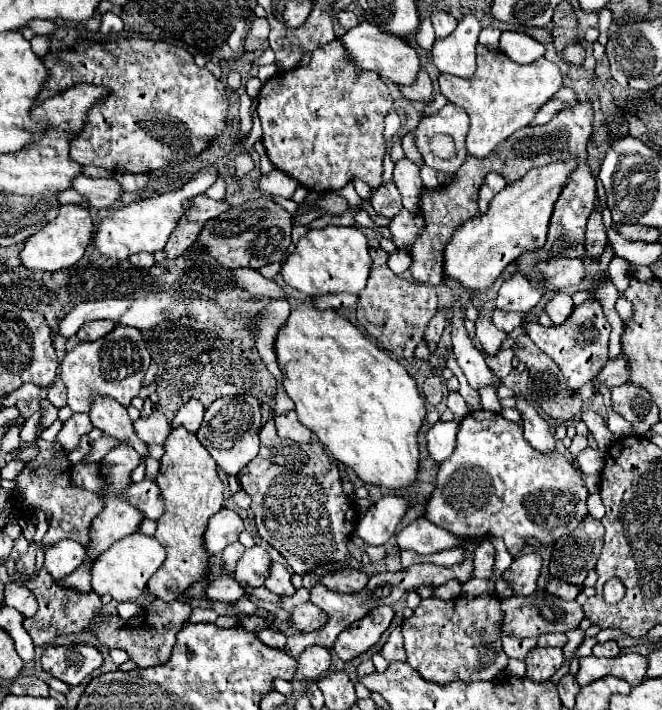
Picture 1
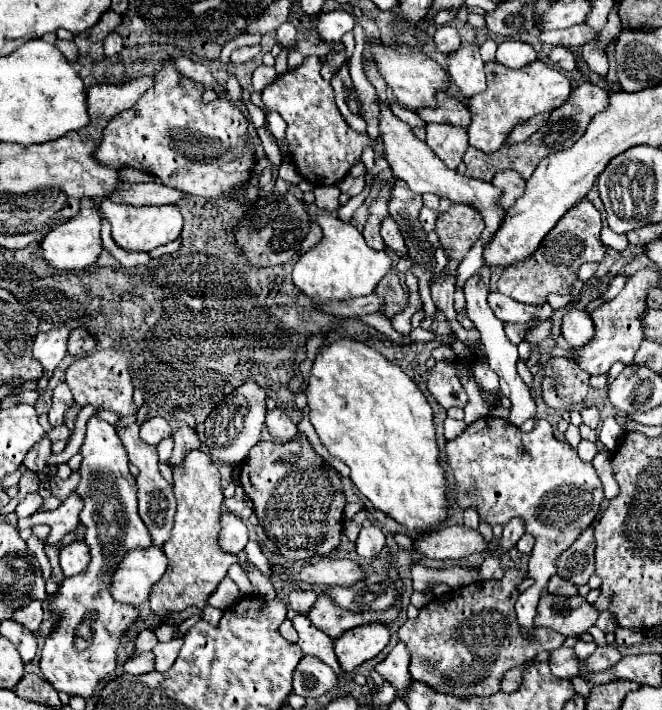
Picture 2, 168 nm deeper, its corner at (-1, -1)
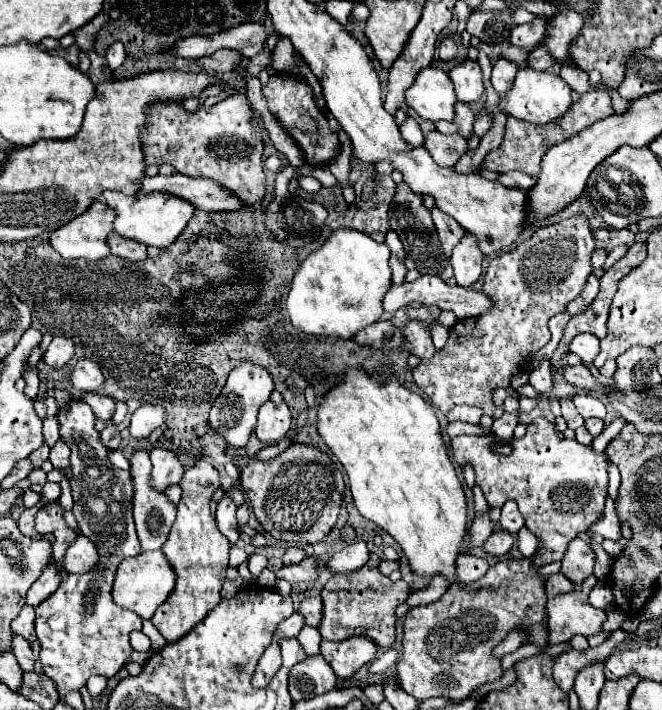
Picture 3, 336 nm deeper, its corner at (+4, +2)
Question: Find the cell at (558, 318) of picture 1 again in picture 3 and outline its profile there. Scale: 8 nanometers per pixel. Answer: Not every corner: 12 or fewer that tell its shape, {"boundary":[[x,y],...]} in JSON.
{"boundary":[[579,333],[571,341],[585,365],[591,365],[599,353],[599,339]]}

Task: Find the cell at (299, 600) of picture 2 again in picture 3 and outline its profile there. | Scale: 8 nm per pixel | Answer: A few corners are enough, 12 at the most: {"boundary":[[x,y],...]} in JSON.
{"boundary":[[321,597],[301,601],[297,611],[307,625],[319,627],[323,617]]}

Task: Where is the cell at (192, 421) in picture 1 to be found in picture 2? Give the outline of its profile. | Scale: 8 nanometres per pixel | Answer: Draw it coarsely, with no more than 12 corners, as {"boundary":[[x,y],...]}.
{"boundary":[[196,426],[174,432],[170,466],[180,464],[190,450],[200,446]]}

